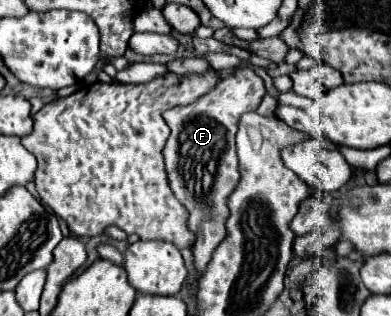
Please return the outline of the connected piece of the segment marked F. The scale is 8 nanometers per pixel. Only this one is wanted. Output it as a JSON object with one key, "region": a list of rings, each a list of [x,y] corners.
{"region":[[[236,68],[228,78],[222,80],[222,84],[198,98],[194,104],[164,112],[164,120],[172,130],[164,148],[166,172],[172,192],[190,214],[188,224],[196,234],[192,254],[200,274],[210,262],[214,248],[226,236],[226,198],[238,184],[238,158],[234,144],[238,118],[242,112],[256,110],[264,92],[264,80],[252,68]]]}

